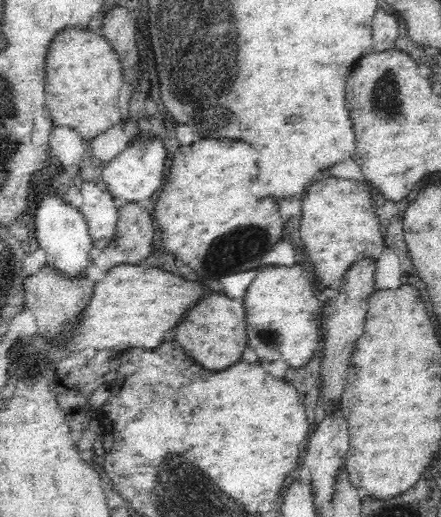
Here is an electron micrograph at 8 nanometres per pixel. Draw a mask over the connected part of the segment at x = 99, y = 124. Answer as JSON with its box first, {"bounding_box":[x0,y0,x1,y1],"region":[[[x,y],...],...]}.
{"bounding_box":[45,29,123,142],"region":[[[67,29],[58,34],[50,44],[49,54],[47,54],[45,82],[46,110],[54,126],[69,126],[85,140],[91,142],[93,138],[97,138],[99,134],[107,132],[122,121],[117,105],[123,88],[122,64],[111,43],[95,31],[81,32]]]}

